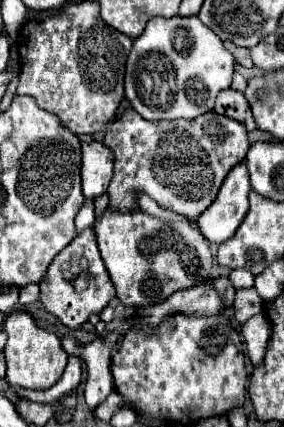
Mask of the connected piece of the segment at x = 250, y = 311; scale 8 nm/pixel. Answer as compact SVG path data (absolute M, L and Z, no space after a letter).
M255 287L237 291L235 303L233 303L233 313L235 313L235 321L239 325L243 325L253 315L257 315L261 309L263 309L263 301L261 301L261 297L259 297Z

